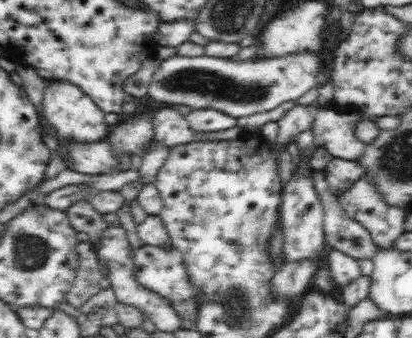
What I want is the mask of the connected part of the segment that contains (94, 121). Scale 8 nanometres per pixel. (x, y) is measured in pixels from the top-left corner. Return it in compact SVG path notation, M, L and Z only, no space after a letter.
M47 81L43 93L43 107L47 122L55 128L59 136L58 141L97 143L105 140L111 131L111 127L105 123L105 113L97 107L91 96L68 81Z

